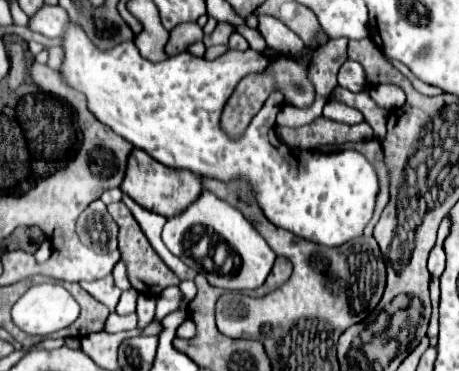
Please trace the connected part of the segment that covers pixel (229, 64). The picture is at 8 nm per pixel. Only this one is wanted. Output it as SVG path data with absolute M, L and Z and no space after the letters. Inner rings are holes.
M70 28L62 34L62 50L64 58L58 70L62 80L86 96L88 110L102 124L110 126L132 146L148 152L154 160L172 168L188 168L206 178L246 178L266 218L300 238L338 246L362 236L364 226L372 218L378 192L372 164L354 150L322 154L284 146L274 132L276 114L284 106L282 92L268 96L240 140L224 136L220 112L228 96L244 76L264 72L270 66L268 56L248 48L244 52L228 50L212 62L192 54L176 54L154 64L142 58L132 42L124 42L112 50L98 50L92 42L76 44Z

